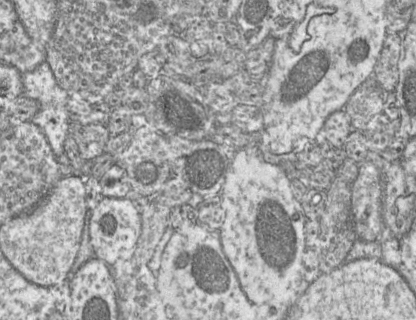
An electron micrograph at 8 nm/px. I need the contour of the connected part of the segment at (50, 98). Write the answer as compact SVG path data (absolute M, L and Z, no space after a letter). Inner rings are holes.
M47 61L22 74L23 95L36 100L39 110L31 119L46 136L56 157L64 153L64 141L69 133L67 102L69 95L62 89Z

